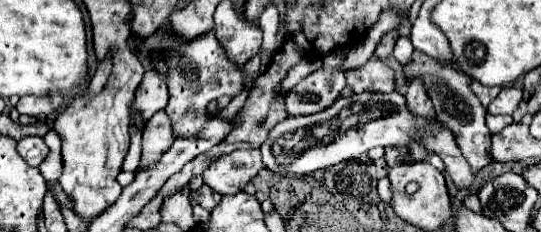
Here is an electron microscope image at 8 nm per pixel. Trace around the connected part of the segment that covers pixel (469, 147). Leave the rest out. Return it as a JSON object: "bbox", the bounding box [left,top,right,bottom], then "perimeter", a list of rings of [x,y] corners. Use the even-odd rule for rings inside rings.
{"bbox":[403,51,493,173],"perimeter":[[[419,51],[413,53],[413,63],[403,67],[403,71],[407,75],[407,81],[413,81],[415,77],[421,77],[425,81],[427,93],[433,99],[439,121],[445,123],[453,131],[455,141],[457,141],[463,157],[469,161],[473,173],[479,173],[483,167],[487,167],[493,161],[491,159],[491,133],[485,125],[487,111],[483,109],[483,105],[479,103],[479,99],[473,95],[473,91],[469,87],[471,79],[461,69],[451,69],[451,67],[439,65],[431,57],[427,57]]]}

